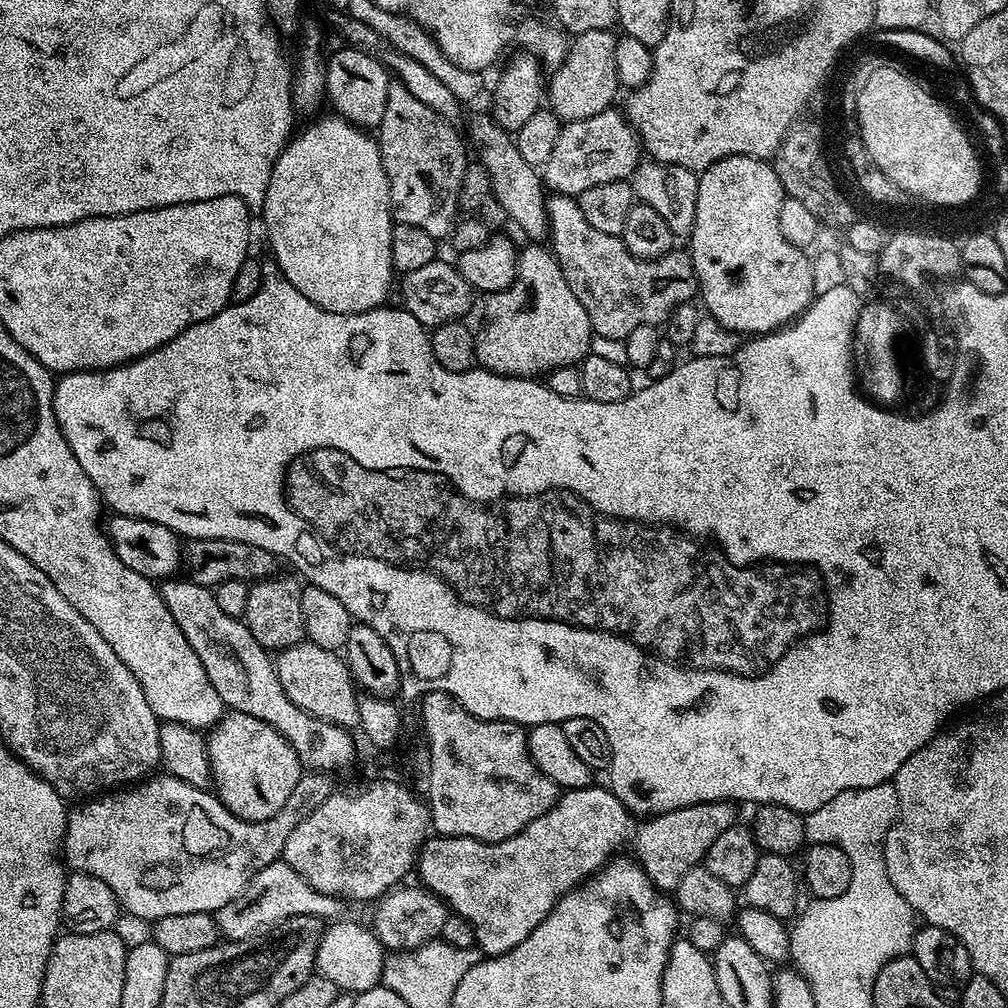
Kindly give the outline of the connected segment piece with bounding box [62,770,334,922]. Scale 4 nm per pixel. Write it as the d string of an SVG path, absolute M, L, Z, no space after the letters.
M328 770L305 771L301 775L298 786L294 786L294 791L290 794L290 798L286 798L286 806L282 806L282 810L278 810L278 814L274 814L268 820L240 820L221 802L219 796L211 791L195 788L167 774L156 774L143 782L136 782L131 786L124 786L119 790L112 790L107 794L100 794L95 798L88 798L83 802L77 803L80 805L76 809L73 807L68 814L62 856L66 861L67 867L72 872L85 872L94 878L102 878L102 882L106 882L106 886L110 886L110 890L114 890L116 900L119 902L121 909L125 913L129 912L130 915L137 916L140 920L155 922L158 918L166 918L170 914L198 914L199 912L214 914L222 906L226 906L226 902L234 902L234 898L238 898L238 894L242 894L242 890L246 890L246 886L254 878L254 874L258 874L258 870L270 866L274 861L283 857L286 838L290 838L290 833L294 831L294 826L298 826L298 822L302 822L302 818L307 818L309 814L314 814L314 810L318 810L318 806L322 806L322 802L326 802L326 798L332 796L334 791L332 776L333 773Z

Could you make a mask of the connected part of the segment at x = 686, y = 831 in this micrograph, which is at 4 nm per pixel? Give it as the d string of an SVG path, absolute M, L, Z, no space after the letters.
M596 787L565 791L557 799L556 805L546 814L542 814L542 818L534 818L534 822L530 822L526 830L502 842L482 842L474 838L438 835L424 841L424 847L421 848L418 857L419 883L440 897L455 915L468 923L474 930L475 947L479 948L485 957L501 956L514 950L514 946L518 946L518 942L524 941L544 921L546 914L554 910L556 903L566 893L580 887L609 860L623 853L627 844L627 851L652 879L652 883L661 892L671 893L678 886L678 882L682 882L682 874L697 867L710 850L712 843L725 830L730 830L730 826L738 820L737 805L731 800L695 804L663 812L660 816L637 819L612 793L611 787Z

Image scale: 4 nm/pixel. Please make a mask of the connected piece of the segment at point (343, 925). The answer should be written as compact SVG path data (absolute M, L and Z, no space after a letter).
M344 919L329 923L321 934L316 951L316 972L330 978L341 993L359 994L377 987L383 981L386 949L367 923L355 924L352 920Z

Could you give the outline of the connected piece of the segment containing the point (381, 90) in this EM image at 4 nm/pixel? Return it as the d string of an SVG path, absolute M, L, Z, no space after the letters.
M345 46L327 57L326 100L333 104L335 115L344 117L357 128L379 129L382 114L386 114L386 98L390 72L383 61L360 46Z

